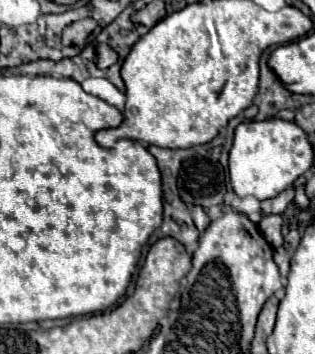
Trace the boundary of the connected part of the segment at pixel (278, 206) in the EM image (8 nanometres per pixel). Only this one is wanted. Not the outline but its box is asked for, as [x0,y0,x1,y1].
[262,189,294,215]

